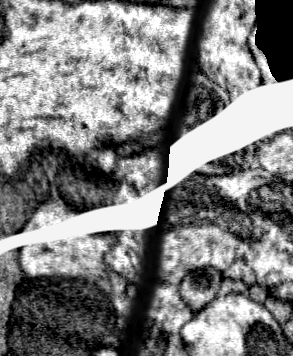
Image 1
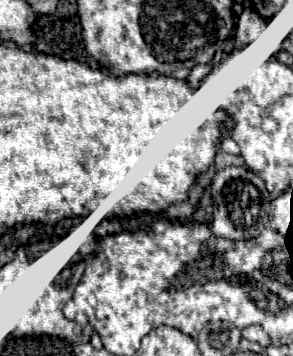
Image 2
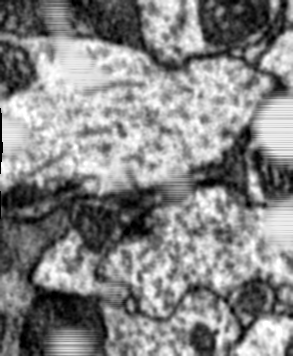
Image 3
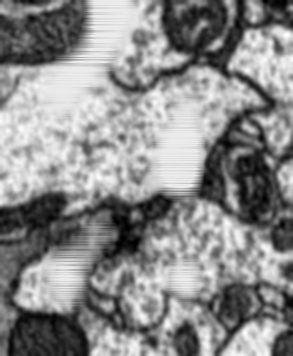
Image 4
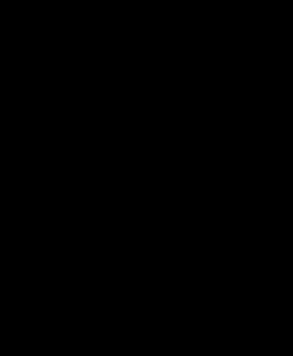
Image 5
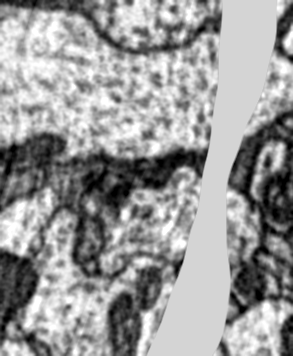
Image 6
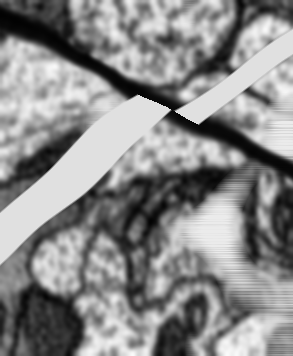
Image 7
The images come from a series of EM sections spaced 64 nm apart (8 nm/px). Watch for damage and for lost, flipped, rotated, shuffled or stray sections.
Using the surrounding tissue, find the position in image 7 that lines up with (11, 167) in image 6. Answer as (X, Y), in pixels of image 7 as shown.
(19, 180)

